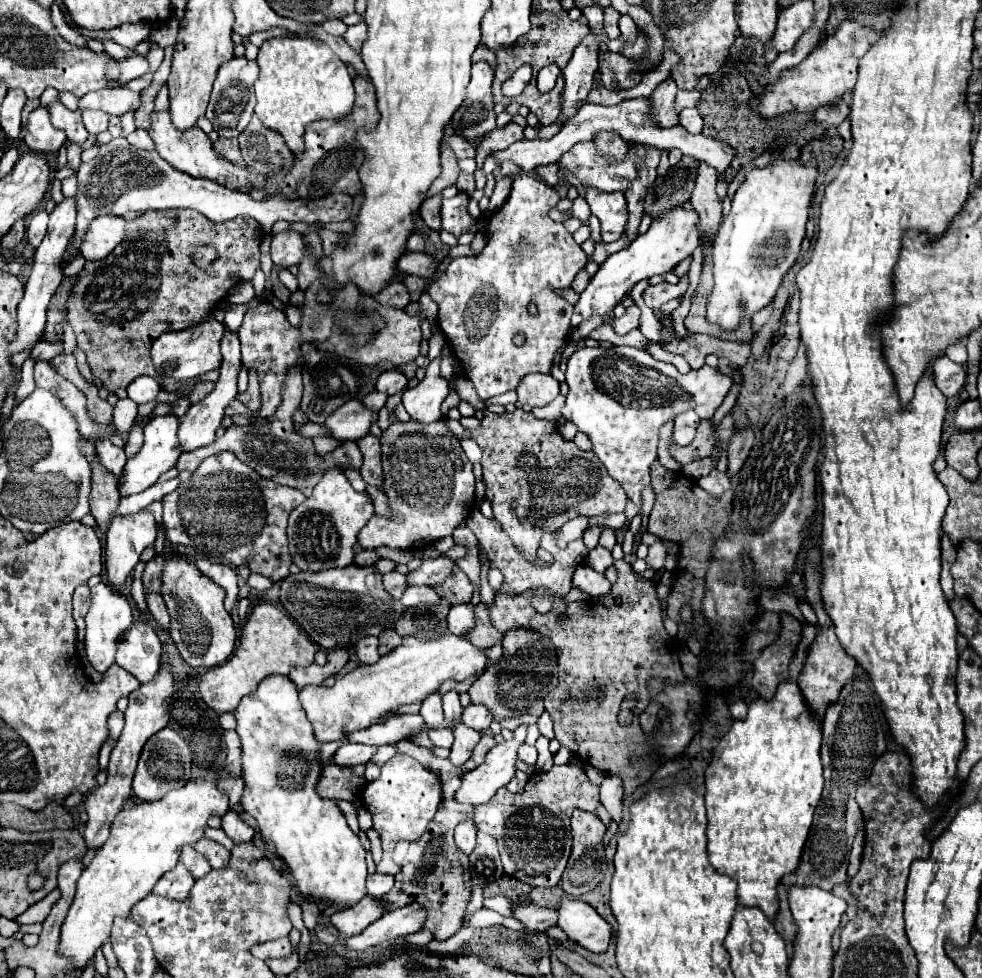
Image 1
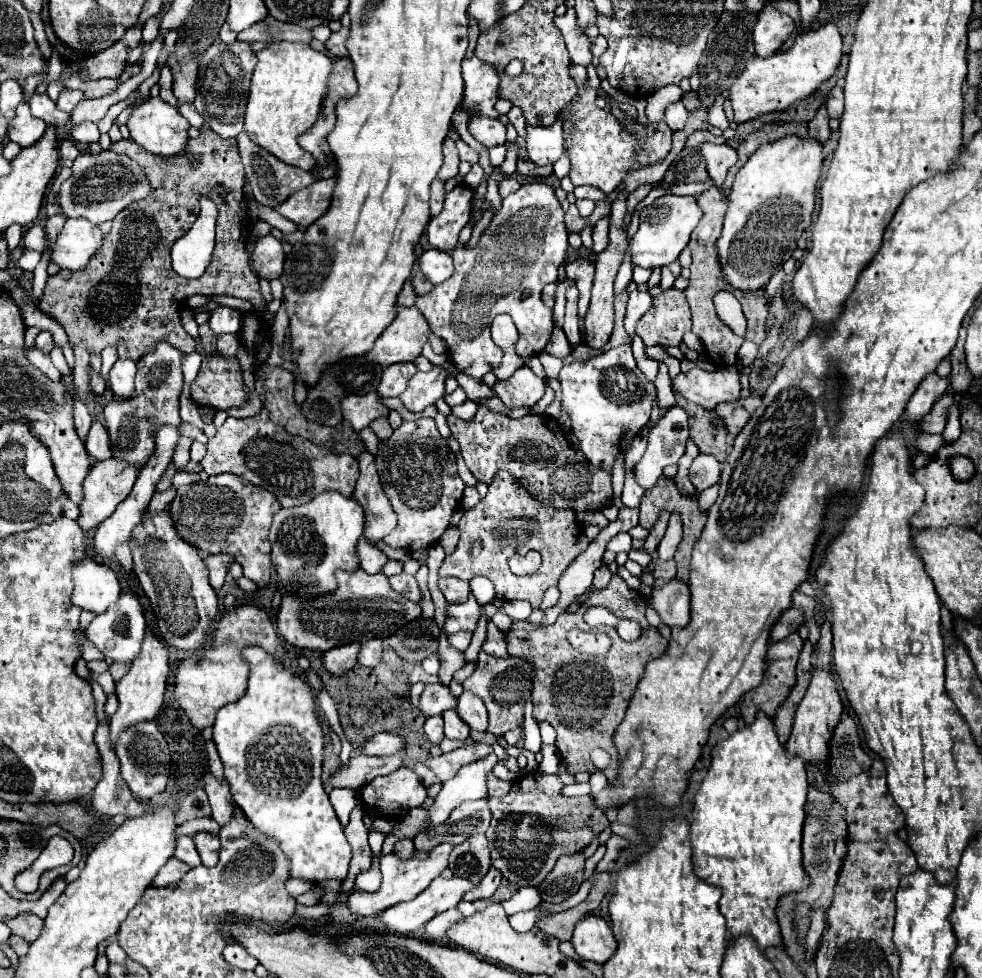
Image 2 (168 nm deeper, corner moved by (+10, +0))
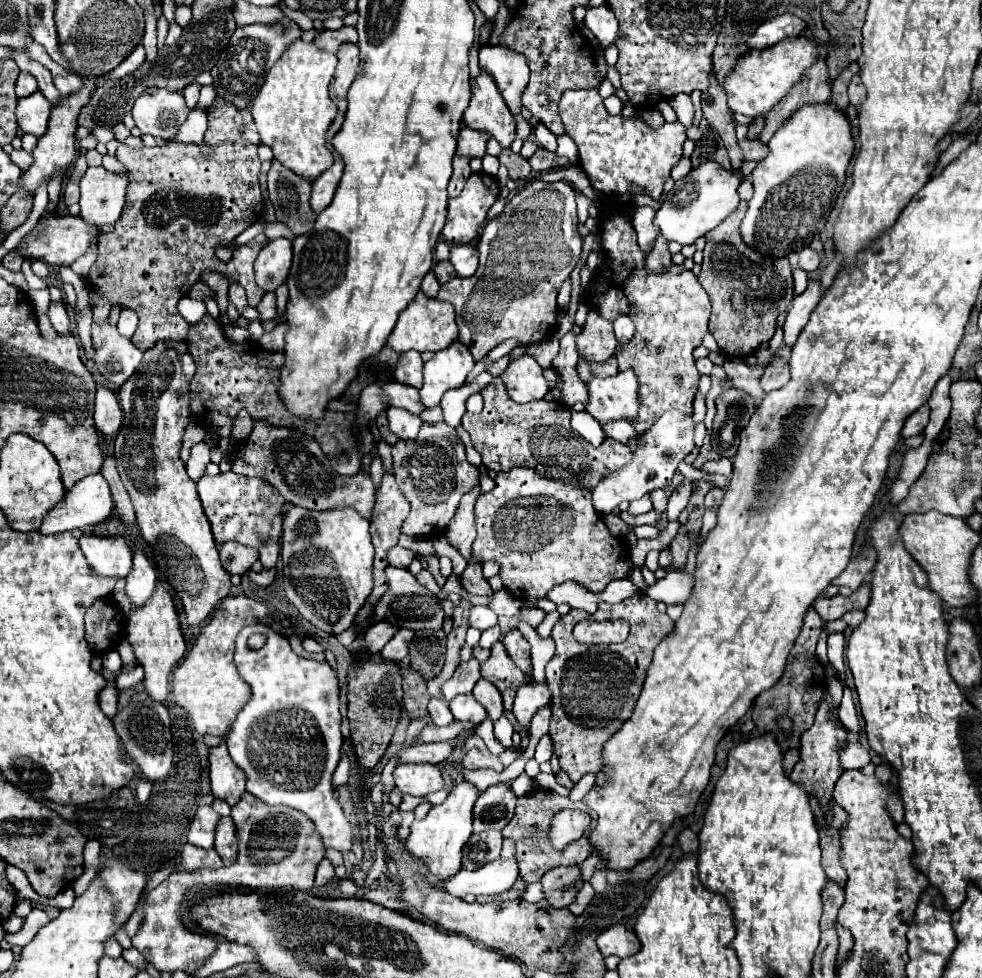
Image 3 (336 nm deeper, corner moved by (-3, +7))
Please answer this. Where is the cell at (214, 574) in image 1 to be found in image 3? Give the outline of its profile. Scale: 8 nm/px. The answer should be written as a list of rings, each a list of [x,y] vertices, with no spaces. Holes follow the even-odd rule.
[[[230,541],[220,547],[220,559],[230,575],[244,575],[258,561],[258,551]]]

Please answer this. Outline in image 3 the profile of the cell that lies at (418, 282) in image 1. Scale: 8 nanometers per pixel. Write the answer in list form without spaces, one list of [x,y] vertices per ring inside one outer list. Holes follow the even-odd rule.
[[[438,261],[432,271],[434,271],[434,275],[438,277],[438,283],[440,283],[440,285],[444,285],[446,281],[450,281],[450,279],[456,277],[456,271],[452,269],[450,261]]]

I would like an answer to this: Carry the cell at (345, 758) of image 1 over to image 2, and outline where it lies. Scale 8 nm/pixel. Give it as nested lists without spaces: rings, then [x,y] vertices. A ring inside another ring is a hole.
[[[375,734],[369,742],[365,742],[357,752],[359,754],[369,754],[369,756],[389,756],[397,754],[405,748],[405,740],[397,734]]]

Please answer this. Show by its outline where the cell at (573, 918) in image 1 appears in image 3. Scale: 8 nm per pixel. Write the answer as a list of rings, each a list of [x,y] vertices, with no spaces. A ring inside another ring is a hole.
[[[616,923],[598,933],[598,949],[602,955],[630,957],[640,949],[640,941],[636,933],[624,923]]]

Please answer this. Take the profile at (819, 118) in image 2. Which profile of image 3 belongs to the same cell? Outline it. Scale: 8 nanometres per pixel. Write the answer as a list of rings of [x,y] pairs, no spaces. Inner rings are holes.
[[[852,63],[848,69],[844,69],[838,79],[832,83],[832,95],[830,95],[830,103],[836,105],[840,111],[844,111],[848,107],[848,95],[846,95],[846,87],[850,83],[850,79],[858,73],[858,65]]]

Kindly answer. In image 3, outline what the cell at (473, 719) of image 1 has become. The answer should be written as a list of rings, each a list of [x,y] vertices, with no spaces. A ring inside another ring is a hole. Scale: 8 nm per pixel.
[[[480,679],[474,687],[474,697],[476,701],[486,709],[488,717],[492,721],[500,719],[502,713],[504,713],[504,707],[502,707],[502,697],[500,697],[500,691],[486,679]]]

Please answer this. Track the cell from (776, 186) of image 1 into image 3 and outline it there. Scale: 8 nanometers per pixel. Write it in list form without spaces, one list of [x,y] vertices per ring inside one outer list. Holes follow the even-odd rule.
[[[806,105],[798,109],[786,121],[778,133],[768,141],[768,157],[758,163],[758,167],[752,171],[750,179],[754,185],[754,195],[748,201],[746,217],[740,225],[742,241],[762,253],[764,257],[788,257],[788,253],[802,251],[808,243],[812,243],[814,235],[820,233],[826,225],[826,215],[834,209],[836,197],[842,191],[844,179],[846,179],[846,167],[850,163],[854,141],[850,135],[850,123],[846,115],[836,109],[834,105]]]

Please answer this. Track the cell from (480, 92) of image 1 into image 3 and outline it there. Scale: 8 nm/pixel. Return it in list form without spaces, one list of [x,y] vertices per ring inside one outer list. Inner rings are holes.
[[[484,45],[480,49],[480,69],[496,81],[496,87],[504,97],[508,109],[512,111],[512,115],[518,115],[522,109],[520,95],[528,85],[530,73],[524,55],[500,45]]]

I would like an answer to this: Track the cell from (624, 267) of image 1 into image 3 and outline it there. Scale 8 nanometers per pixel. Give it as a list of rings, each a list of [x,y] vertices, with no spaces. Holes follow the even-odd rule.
[[[704,163],[692,169],[684,179],[676,181],[672,191],[666,195],[662,207],[656,211],[654,225],[660,229],[666,241],[676,241],[680,245],[694,245],[698,237],[714,229],[720,221],[724,221],[738,207],[738,185],[742,179],[722,169],[718,163]]]

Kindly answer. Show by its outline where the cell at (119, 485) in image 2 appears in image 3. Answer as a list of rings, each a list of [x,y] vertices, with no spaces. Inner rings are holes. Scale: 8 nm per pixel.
[[[96,473],[96,475],[84,477],[82,481],[78,481],[74,485],[74,489],[66,491],[64,501],[46,515],[40,531],[42,533],[60,533],[60,531],[70,531],[70,529],[82,529],[84,531],[88,527],[104,523],[112,515],[112,509],[114,509],[114,501],[112,501],[110,485],[102,477],[102,473]]]

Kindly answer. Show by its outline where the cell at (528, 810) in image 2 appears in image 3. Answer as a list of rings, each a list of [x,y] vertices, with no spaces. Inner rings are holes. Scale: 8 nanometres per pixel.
[[[534,789],[534,793],[528,793],[528,795],[522,795],[518,797],[518,803],[516,803],[516,813],[514,813],[514,819],[502,829],[502,835],[504,839],[512,839],[516,843],[516,861],[518,861],[518,869],[520,869],[520,877],[526,881],[526,883],[536,883],[542,879],[542,875],[558,865],[580,865],[594,849],[594,845],[590,843],[590,833],[592,833],[592,827],[586,831],[586,835],[574,843],[570,843],[566,849],[562,851],[556,851],[552,845],[550,845],[550,837],[546,837],[546,829],[550,829],[550,821],[552,817],[560,811],[560,809],[566,809],[566,807],[580,807],[580,803],[572,801],[570,797],[562,797],[558,795],[556,791],[548,791],[548,789]]]

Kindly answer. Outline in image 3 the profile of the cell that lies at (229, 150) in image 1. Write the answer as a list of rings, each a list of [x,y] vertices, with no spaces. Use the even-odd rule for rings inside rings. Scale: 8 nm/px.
[[[216,99],[208,109],[208,131],[204,135],[204,141],[214,147],[214,155],[210,159],[204,159],[198,145],[194,143],[172,143],[172,141],[156,147],[138,147],[138,149],[130,149],[126,143],[120,143],[116,151],[116,159],[130,169],[130,187],[126,195],[126,205],[122,217],[116,221],[114,231],[102,233],[98,237],[98,257],[82,279],[88,283],[88,287],[92,287],[90,307],[94,307],[94,301],[102,297],[112,305],[136,311],[140,321],[132,337],[132,343],[142,351],[152,349],[156,341],[166,337],[186,341],[190,323],[182,319],[182,315],[176,309],[176,303],[182,297],[186,297],[186,293],[194,283],[202,281],[202,273],[206,269],[226,275],[230,283],[240,283],[246,289],[248,303],[252,307],[256,307],[264,297],[264,289],[256,285],[252,269],[262,249],[260,243],[250,241],[238,247],[230,263],[222,263],[220,259],[216,259],[218,245],[232,243],[236,235],[240,235],[252,223],[262,219],[262,193],[258,183],[260,159],[256,153],[260,135],[256,131],[250,111],[246,109],[238,113],[234,105],[228,105],[224,99]]]

